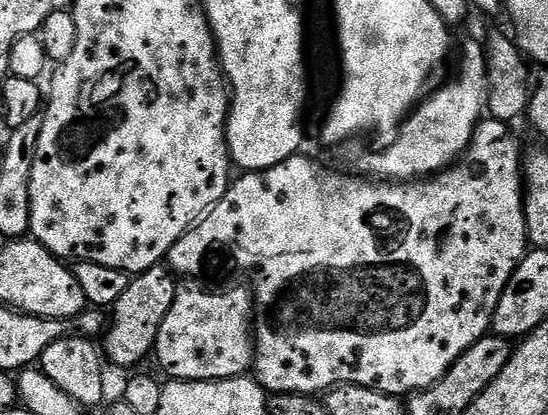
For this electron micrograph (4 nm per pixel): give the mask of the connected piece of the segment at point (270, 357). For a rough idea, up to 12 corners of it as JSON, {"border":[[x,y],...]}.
{"border":[[524,148],[246,171],[170,249],[254,269],[267,394],[432,387],[528,252]]}

